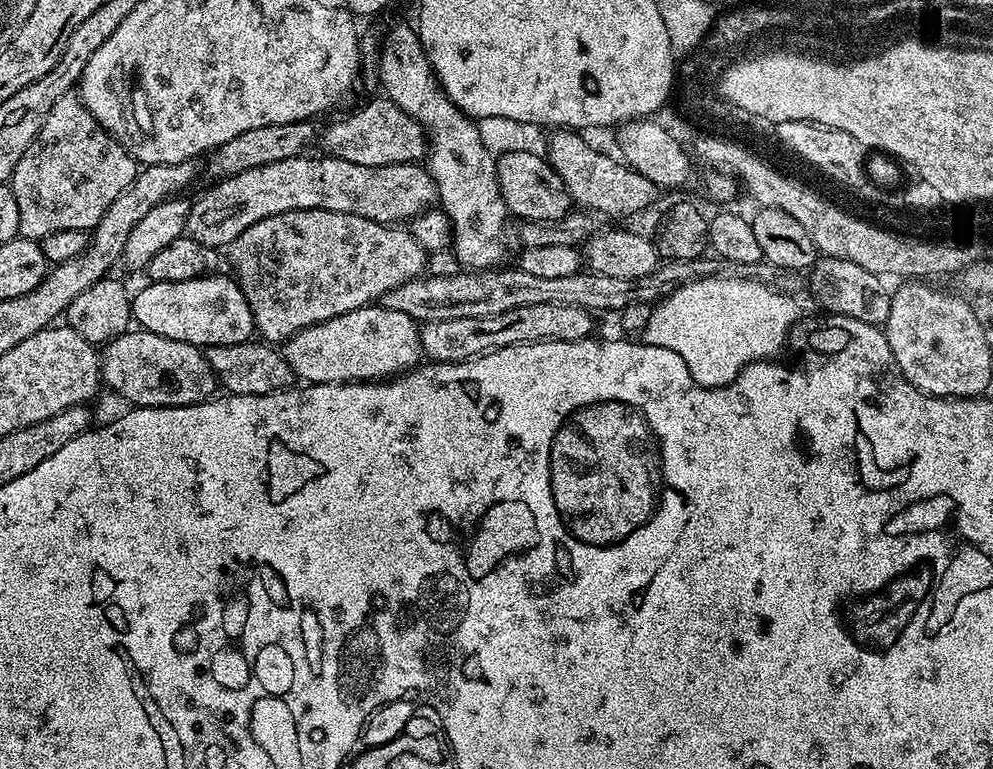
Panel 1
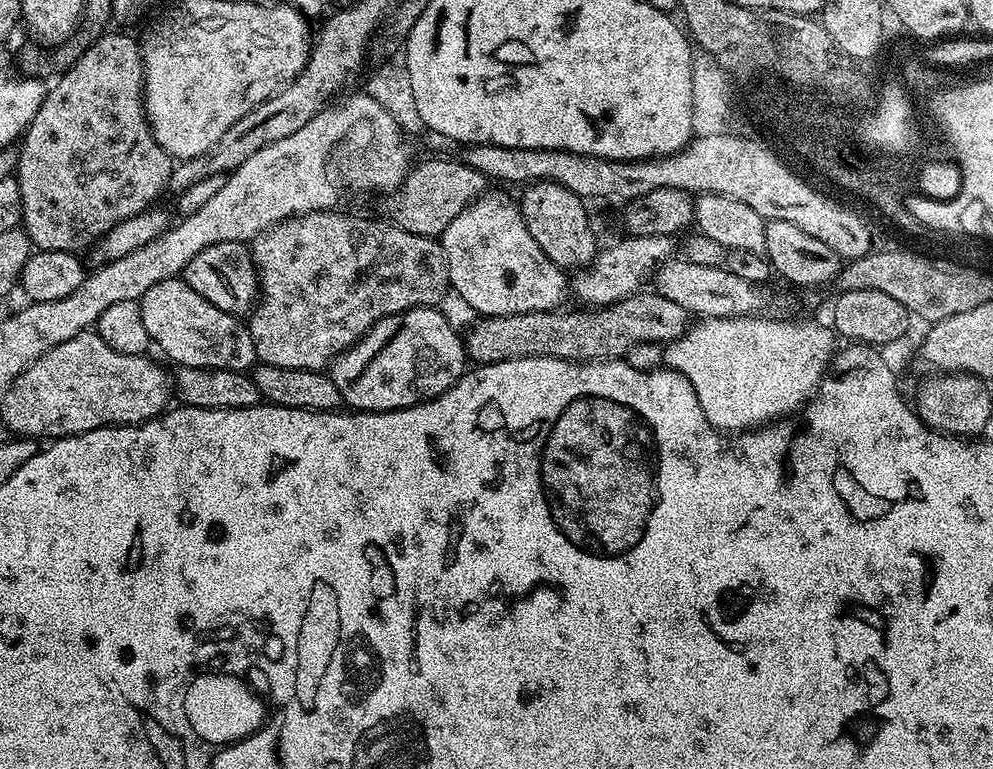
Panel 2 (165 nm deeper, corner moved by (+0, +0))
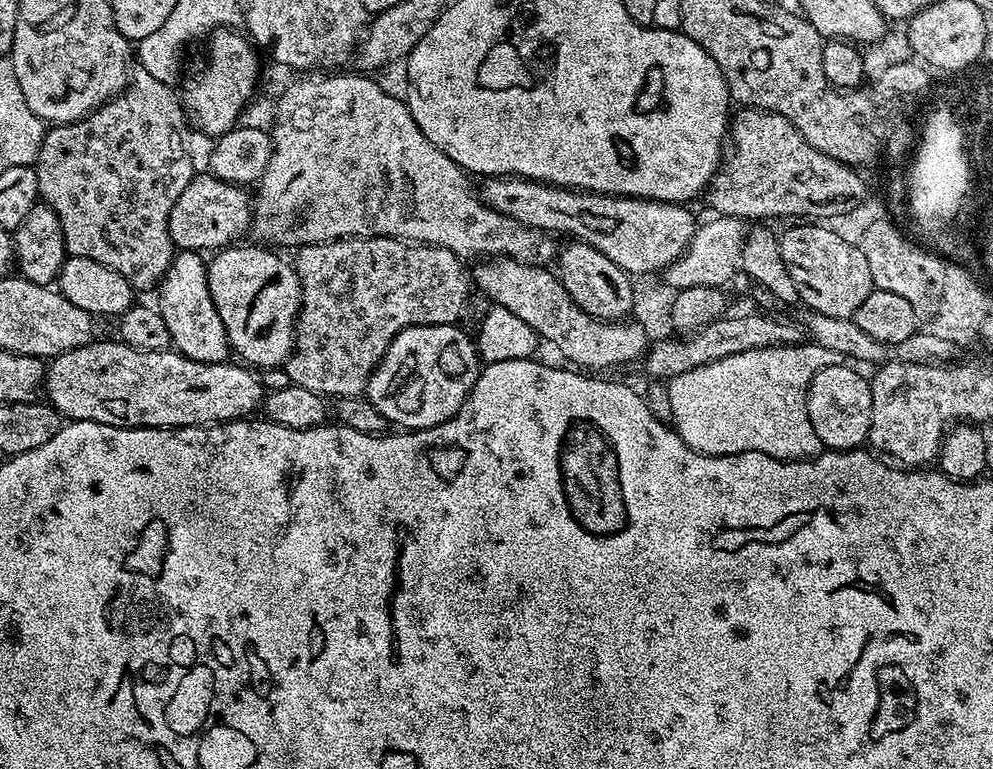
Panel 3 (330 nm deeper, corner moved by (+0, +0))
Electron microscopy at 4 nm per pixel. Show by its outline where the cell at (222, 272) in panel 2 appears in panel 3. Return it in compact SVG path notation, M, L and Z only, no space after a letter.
M255 243L229 246L219 249L213 260L207 261L208 289L210 298L226 326L228 342L233 353L236 352L245 365L256 370L281 367L292 355L296 347L296 317L300 315L300 279L296 276L295 267L279 256L279 251L268 246L257 246Z

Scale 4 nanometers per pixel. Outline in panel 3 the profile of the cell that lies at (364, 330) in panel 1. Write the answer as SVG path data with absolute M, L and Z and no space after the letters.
M427 324L426 326L410 326L402 329L390 342L380 365L372 371L368 379L366 398L388 419L389 425L399 426L404 430L429 428L446 422L466 402L474 382L480 377L482 361L476 351L471 335L460 329L456 324Z

